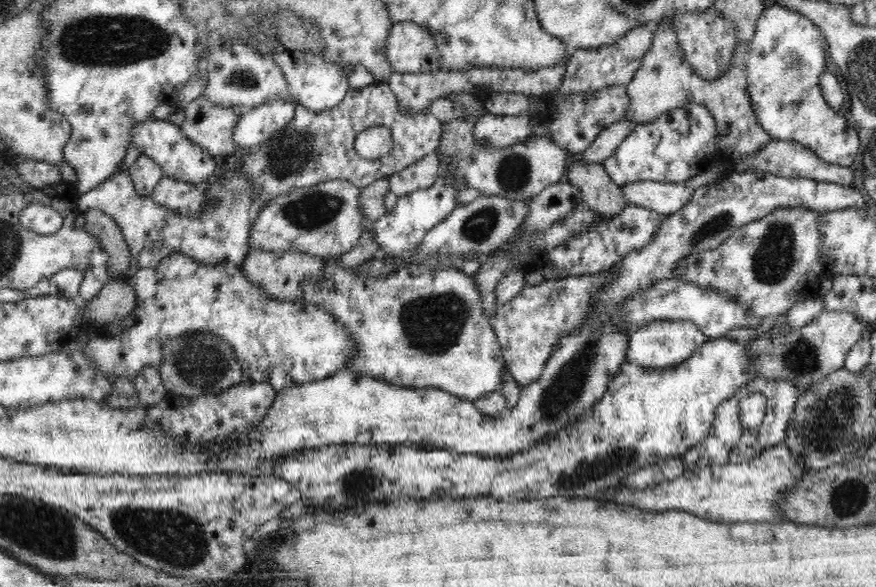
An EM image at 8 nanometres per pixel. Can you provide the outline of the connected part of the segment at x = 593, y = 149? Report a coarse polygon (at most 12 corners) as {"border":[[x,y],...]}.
{"border":[[623,117],[582,152],[581,162],[603,163],[637,125]]}

